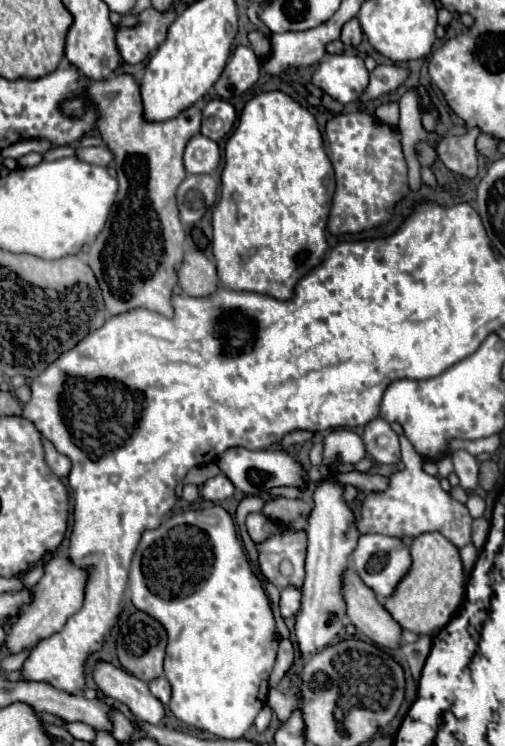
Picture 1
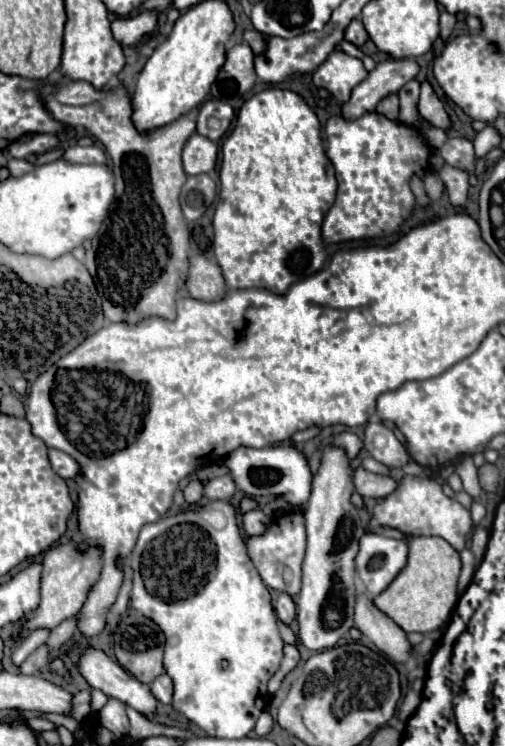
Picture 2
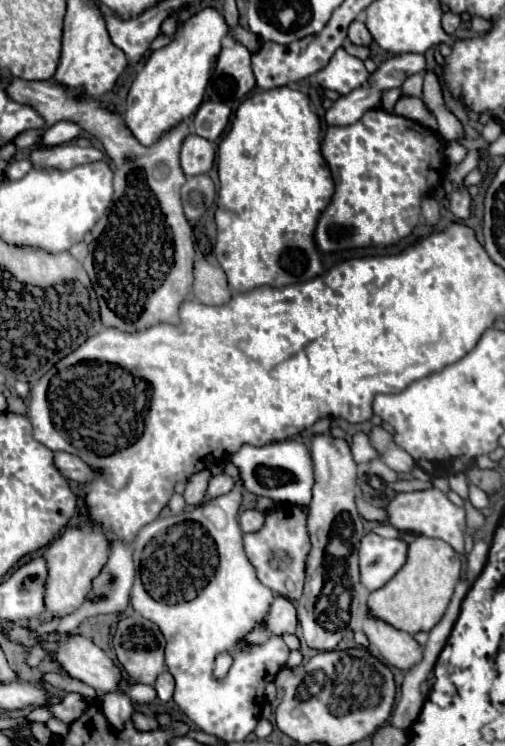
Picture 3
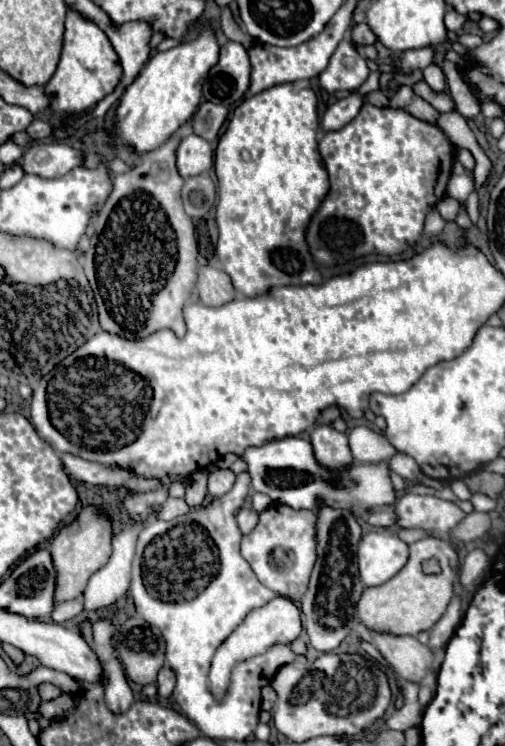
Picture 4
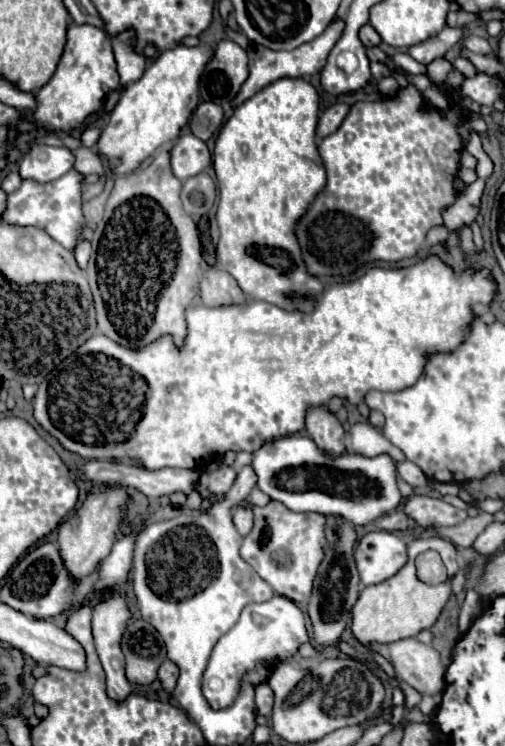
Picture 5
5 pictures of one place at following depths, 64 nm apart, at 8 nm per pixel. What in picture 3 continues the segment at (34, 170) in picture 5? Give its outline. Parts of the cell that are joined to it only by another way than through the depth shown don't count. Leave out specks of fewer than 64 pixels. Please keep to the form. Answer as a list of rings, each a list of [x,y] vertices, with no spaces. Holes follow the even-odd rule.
[[[60,144],[52,148],[34,148],[30,154],[30,160],[34,168],[44,168],[44,166],[56,166],[60,170],[70,170],[72,166],[80,164],[90,164],[104,160],[104,152],[98,148],[80,148],[76,144]]]

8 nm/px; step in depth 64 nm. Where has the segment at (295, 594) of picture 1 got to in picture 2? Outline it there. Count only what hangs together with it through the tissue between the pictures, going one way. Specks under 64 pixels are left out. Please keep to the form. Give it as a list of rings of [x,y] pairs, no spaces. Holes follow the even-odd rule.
[[[280,594],[276,598],[276,614],[282,622],[290,624],[294,618],[296,618],[296,604],[294,604],[294,598],[290,594]]]

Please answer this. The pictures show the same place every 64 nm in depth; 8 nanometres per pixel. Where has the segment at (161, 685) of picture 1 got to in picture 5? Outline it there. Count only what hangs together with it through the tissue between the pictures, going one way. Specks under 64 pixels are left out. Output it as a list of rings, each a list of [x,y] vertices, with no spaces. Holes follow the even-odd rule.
[[[164,660],[160,670],[158,670],[158,678],[162,682],[162,688],[166,692],[172,692],[174,686],[176,686],[176,678],[178,678],[178,670],[176,670],[176,664],[170,662],[170,660]]]

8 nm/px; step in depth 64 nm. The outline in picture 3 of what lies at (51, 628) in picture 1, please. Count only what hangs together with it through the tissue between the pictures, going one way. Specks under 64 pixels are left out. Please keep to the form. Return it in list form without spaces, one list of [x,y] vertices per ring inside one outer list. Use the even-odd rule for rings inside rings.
[[[68,528],[60,538],[56,538],[46,550],[46,566],[48,566],[48,580],[46,580],[46,592],[44,592],[44,614],[46,620],[50,618],[62,618],[66,614],[72,614],[82,606],[86,596],[92,590],[92,580],[100,574],[108,560],[108,538],[100,534],[100,530],[92,528]]]

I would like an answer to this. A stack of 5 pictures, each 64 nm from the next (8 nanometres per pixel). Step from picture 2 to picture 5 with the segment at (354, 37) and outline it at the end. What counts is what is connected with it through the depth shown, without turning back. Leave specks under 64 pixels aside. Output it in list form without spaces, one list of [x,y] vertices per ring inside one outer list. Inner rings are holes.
[[[364,24],[360,28],[358,36],[360,36],[360,40],[362,40],[364,46],[378,46],[380,44],[380,36],[378,36],[378,32],[370,24]]]

